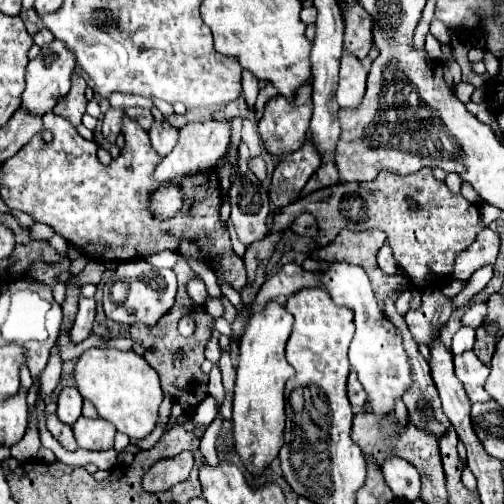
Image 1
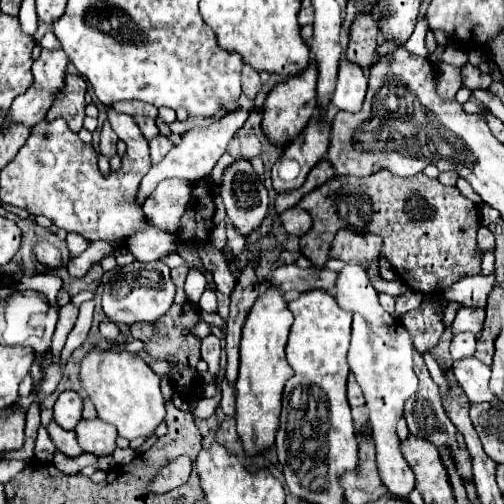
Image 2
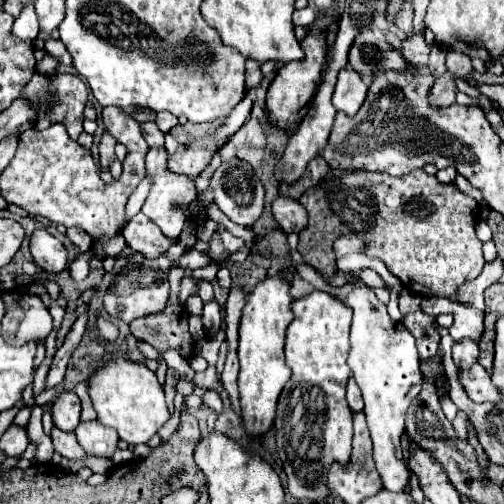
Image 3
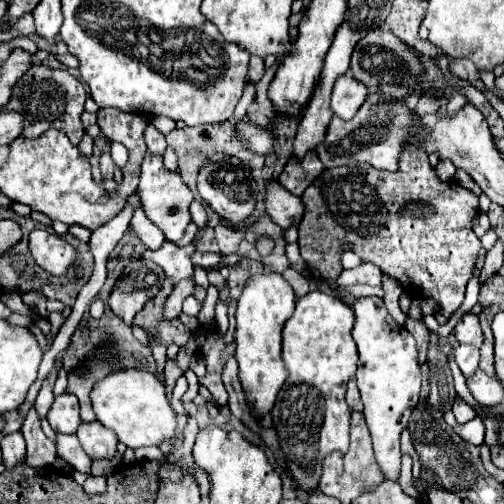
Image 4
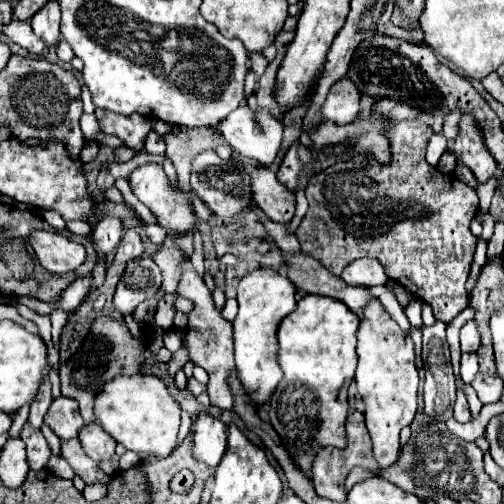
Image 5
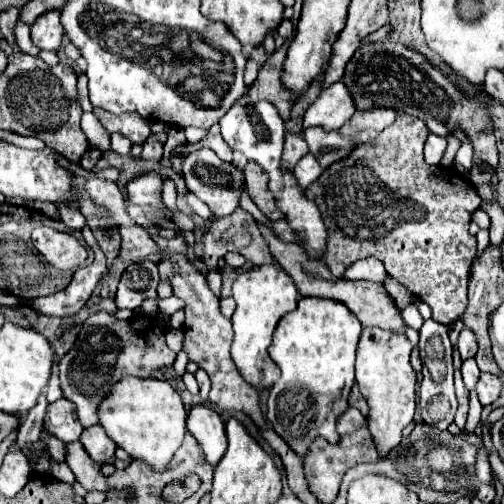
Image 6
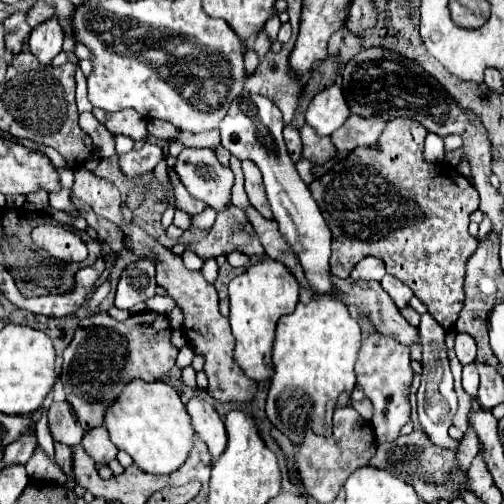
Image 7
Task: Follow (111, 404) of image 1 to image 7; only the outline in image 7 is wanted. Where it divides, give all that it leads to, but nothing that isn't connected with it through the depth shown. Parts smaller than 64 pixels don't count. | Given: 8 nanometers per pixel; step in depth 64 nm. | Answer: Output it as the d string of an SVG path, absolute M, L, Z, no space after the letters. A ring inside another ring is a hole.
M132 380L126 384L124 392L106 410L104 426L118 450L128 452L140 470L158 476L176 472L190 456L196 440L196 432L178 392L166 382Z

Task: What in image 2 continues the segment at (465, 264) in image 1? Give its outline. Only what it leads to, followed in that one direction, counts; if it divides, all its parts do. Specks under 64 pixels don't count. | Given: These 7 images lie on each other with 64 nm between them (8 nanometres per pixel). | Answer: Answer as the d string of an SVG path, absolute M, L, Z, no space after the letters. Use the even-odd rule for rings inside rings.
M480 226L478 230L478 248L480 252L484 252L486 248L494 248L494 236L486 226Z

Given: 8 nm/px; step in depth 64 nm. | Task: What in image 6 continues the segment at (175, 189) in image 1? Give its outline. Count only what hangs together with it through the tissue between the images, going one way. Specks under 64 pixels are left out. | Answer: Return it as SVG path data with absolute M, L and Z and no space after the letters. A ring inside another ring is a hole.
M142 174L128 182L128 202L130 204L144 204L152 202L152 206L162 208L164 216L172 218L172 210L162 204L162 176L160 174Z

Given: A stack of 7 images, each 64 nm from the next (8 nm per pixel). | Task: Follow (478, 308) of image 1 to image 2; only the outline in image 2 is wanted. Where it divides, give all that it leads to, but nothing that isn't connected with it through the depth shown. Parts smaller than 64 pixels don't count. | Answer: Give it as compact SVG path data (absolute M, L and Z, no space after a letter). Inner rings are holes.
M460 308L452 322L452 334L472 332L478 334L484 324L484 308Z

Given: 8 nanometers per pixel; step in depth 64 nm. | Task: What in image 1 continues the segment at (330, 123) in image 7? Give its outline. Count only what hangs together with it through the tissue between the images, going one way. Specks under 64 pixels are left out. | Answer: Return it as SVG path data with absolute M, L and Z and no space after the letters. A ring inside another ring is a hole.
M344 52L340 62L340 84L336 90L336 102L340 108L360 106L360 100L366 92L366 74L368 72L364 70L362 62L356 56Z

